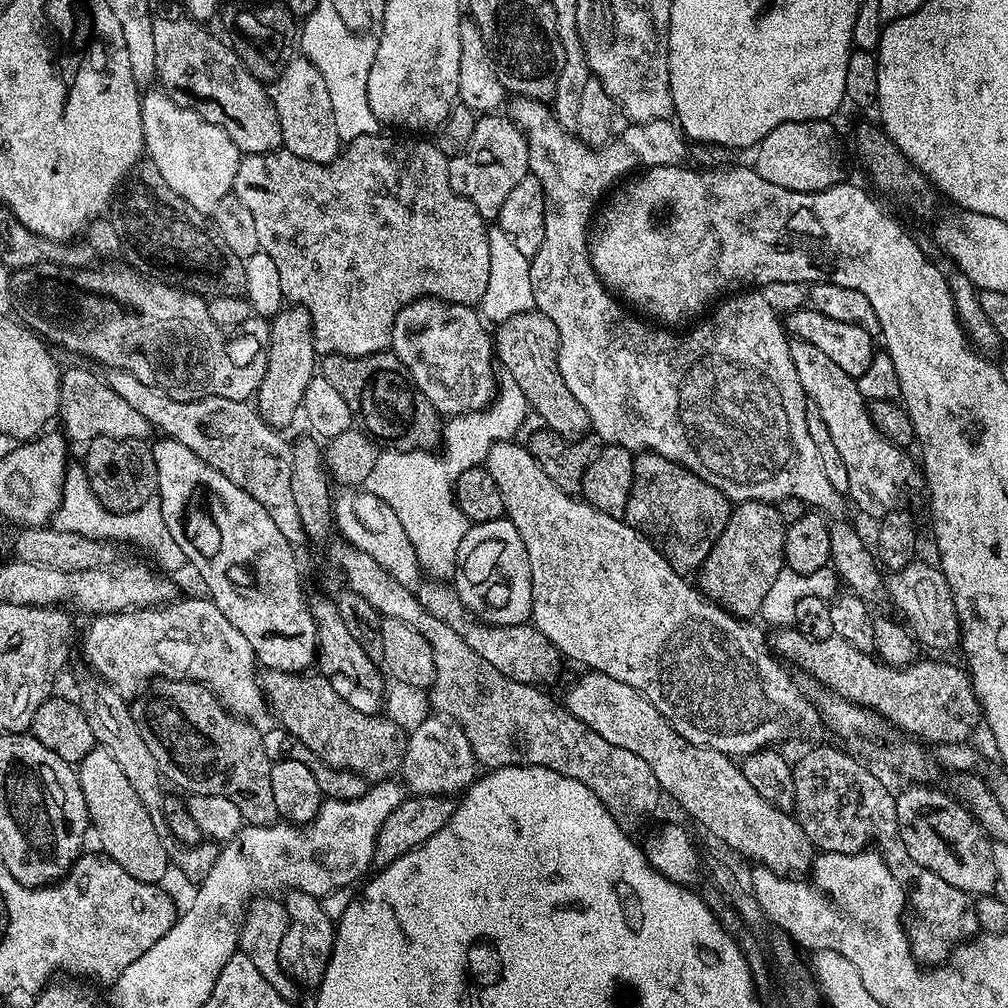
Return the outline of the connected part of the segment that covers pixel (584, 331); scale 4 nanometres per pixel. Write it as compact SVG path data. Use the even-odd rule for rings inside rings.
M516 98L513 101L512 105L510 105L511 103L507 105L507 108L509 107L508 109L506 108L507 115L523 130L524 137L528 139L528 171L531 175L538 178L538 182L542 182L542 190L544 191L544 239L547 242L531 256L531 264L529 266L531 289L534 290L534 302L538 311L546 318L550 318L550 322L554 322L554 326L558 330L558 338L560 339L558 366L560 367L560 373L566 382L566 386L570 386L570 394L574 394L574 398L580 403L582 410L586 410L591 431L604 444L617 444L627 448L633 454L657 452L662 458L672 460L676 464L681 464L683 468L689 468L692 472L697 472L706 483L718 490L722 490L722 494L733 502L741 500L775 502L782 498L802 498L805 504L826 514L833 514L832 512L838 511L843 506L845 497L838 490L834 490L834 486L830 486L830 478L826 478L826 470L822 470L822 458L814 446L814 438L810 438L810 429L806 427L806 406L809 401L804 395L802 382L798 382L798 370L794 370L794 358L790 358L789 333L786 331L781 317L774 309L770 308L769 303L765 301L760 290L748 290L745 291L748 292L745 296L736 296L733 300L726 301L717 310L716 321L713 324L704 324L701 328L694 329L693 332L684 332L681 336L675 336L672 333L675 331L661 330L659 327L645 322L639 315L629 311L613 293L605 288L600 279L596 277L594 269L592 269L592 259L588 253L590 225L593 223L594 213L597 211L601 201L605 199L606 193L621 178L635 173L645 166L656 168L657 166L683 165L687 161L684 159L687 156L689 159L690 156L690 148L688 152L687 146L689 147L689 145L686 143L684 133L680 131L679 127L671 119L651 120L645 124L632 122L611 142L595 148L585 143L579 135L573 134L571 136L556 121L555 114L548 109L549 105L545 101L529 100L527 98Z

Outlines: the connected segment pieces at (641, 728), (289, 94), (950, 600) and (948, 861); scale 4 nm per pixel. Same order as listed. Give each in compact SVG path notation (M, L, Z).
M591 670L583 673L581 680L572 684L572 689L562 697L562 704L568 712L580 719L586 726L594 729L614 746L625 747L633 754L638 754L650 766L651 773L658 780L658 786L665 797L676 800L676 804L686 812L690 819L697 820L703 831L714 834L737 857L745 861L753 860L753 865L768 868L782 877L789 874L804 874L814 863L814 847L806 836L795 815L778 809L750 786L741 765L733 757L722 754L713 748L703 748L678 734L672 729L663 714L634 686L626 686L626 682L618 682L618 678L610 678L601 672Z
M303 58L289 60L284 73L274 82L271 97L276 104L278 122L282 126L283 147L287 151L319 164L328 164L340 155L342 141L338 126L334 126L334 106L330 106L330 93L326 90L322 74L318 74L318 66Z
M913 562L899 572L887 577L888 599L901 612L903 623L925 649L956 648L960 643L958 610L954 610L954 598L950 586L935 563Z
M904 788L895 793L897 804L897 826L906 851L918 866L938 874L950 886L963 888L969 894L988 894L997 887L996 867L992 853L993 841L980 823L973 818L971 811L959 799L947 796L936 788Z

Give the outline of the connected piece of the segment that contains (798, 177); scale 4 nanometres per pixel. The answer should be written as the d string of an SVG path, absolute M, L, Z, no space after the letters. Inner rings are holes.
M828 120L780 123L756 146L757 174L774 186L800 193L821 192L841 183L845 179L842 154L831 124Z

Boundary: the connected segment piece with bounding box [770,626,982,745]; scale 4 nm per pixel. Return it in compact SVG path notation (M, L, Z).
M780 626L775 629L772 636L771 651L781 661L793 664L803 675L811 676L820 687L827 688L835 696L841 696L852 704L863 708L869 708L876 713L881 721L889 720L904 732L909 732L909 737L917 741L930 740L932 744L963 744L969 739L972 728L981 723L982 713L980 710L980 699L974 694L972 678L963 667L951 664L948 660L927 660L921 658L904 668L890 666L885 660L877 659L873 653L857 650L850 646L842 638L831 635L821 640L813 640L812 637L802 634L799 627Z

